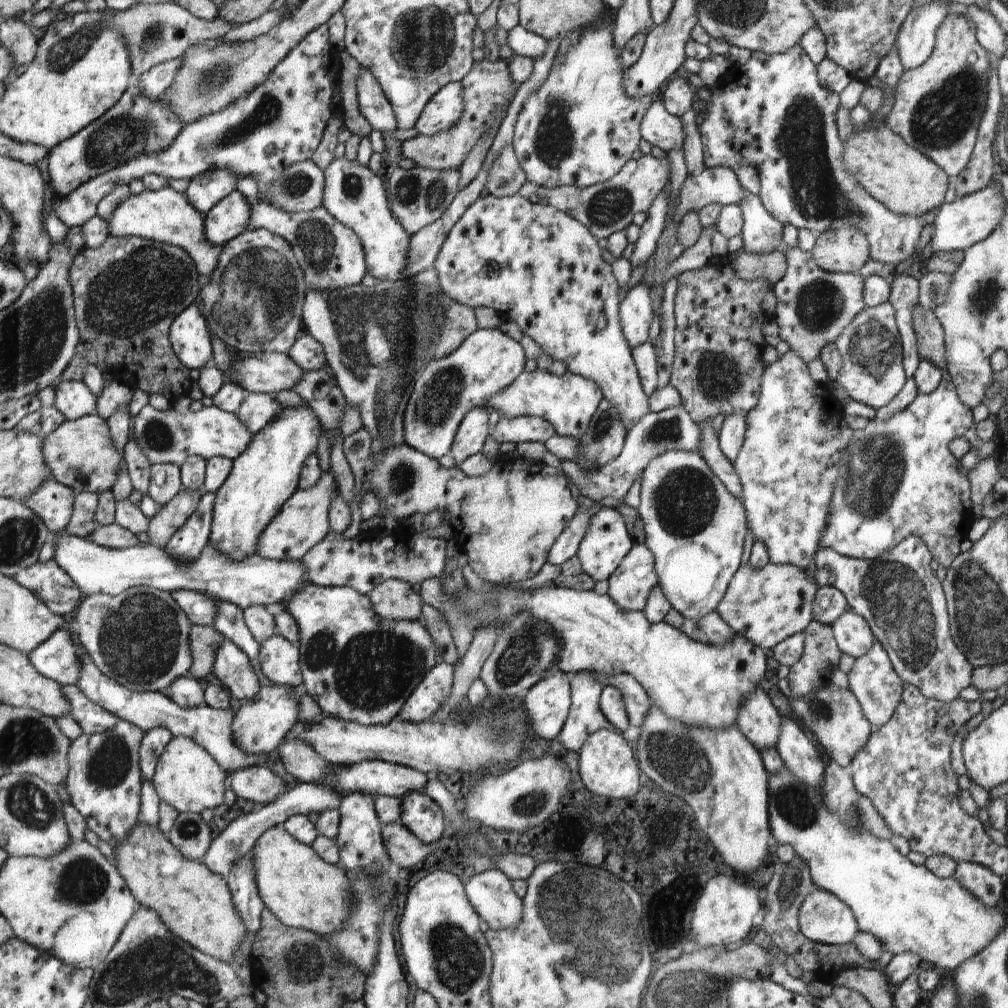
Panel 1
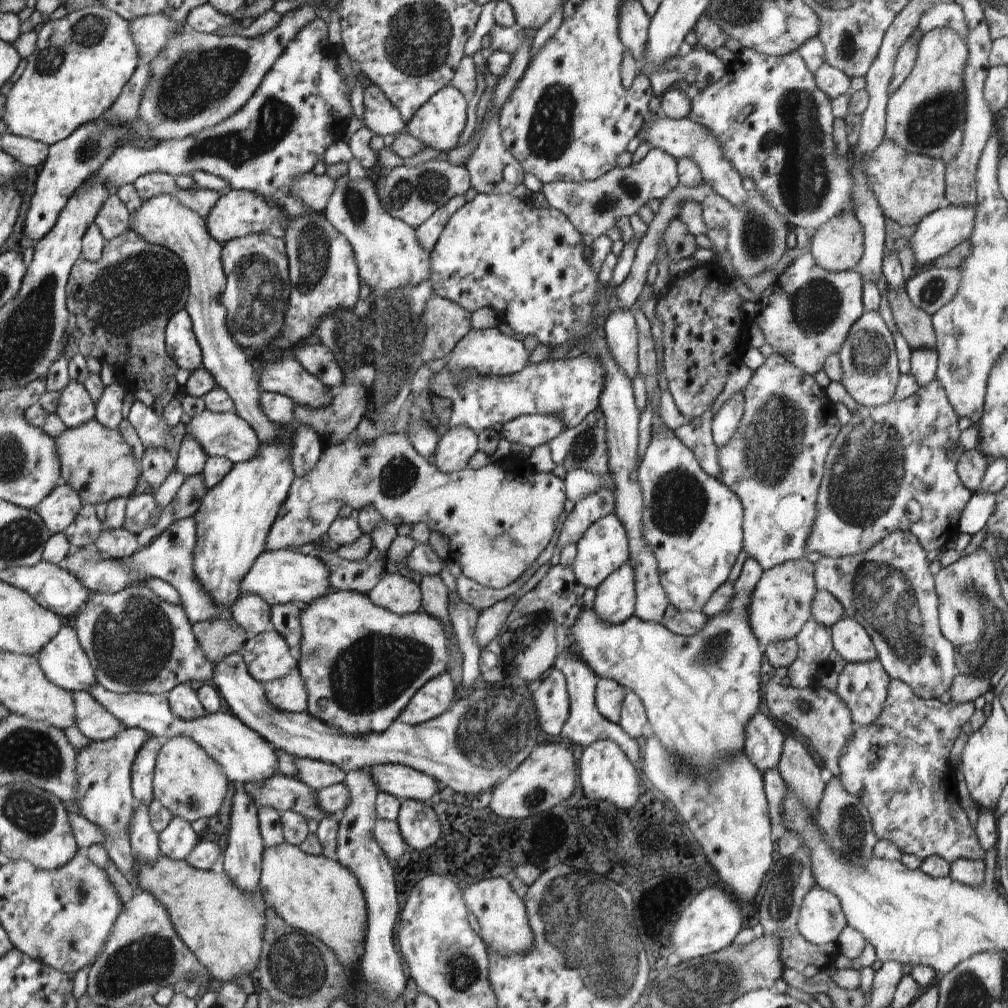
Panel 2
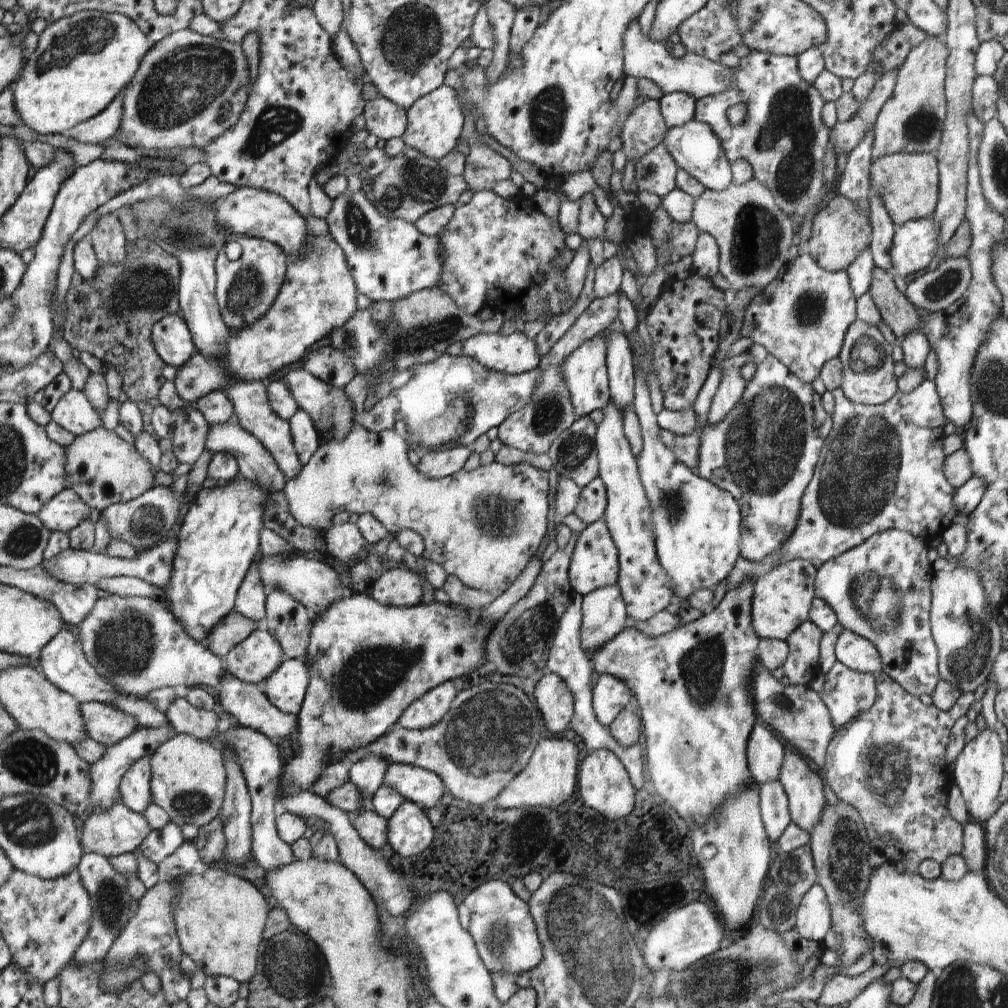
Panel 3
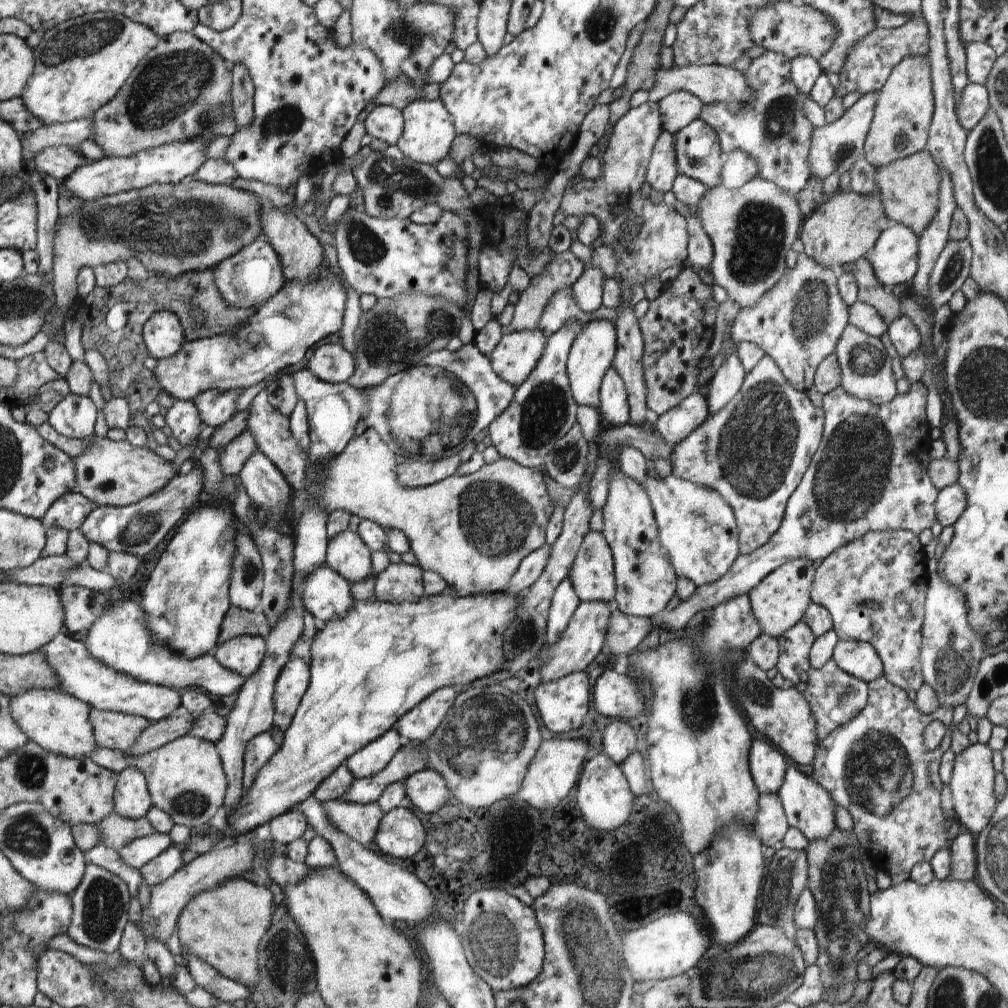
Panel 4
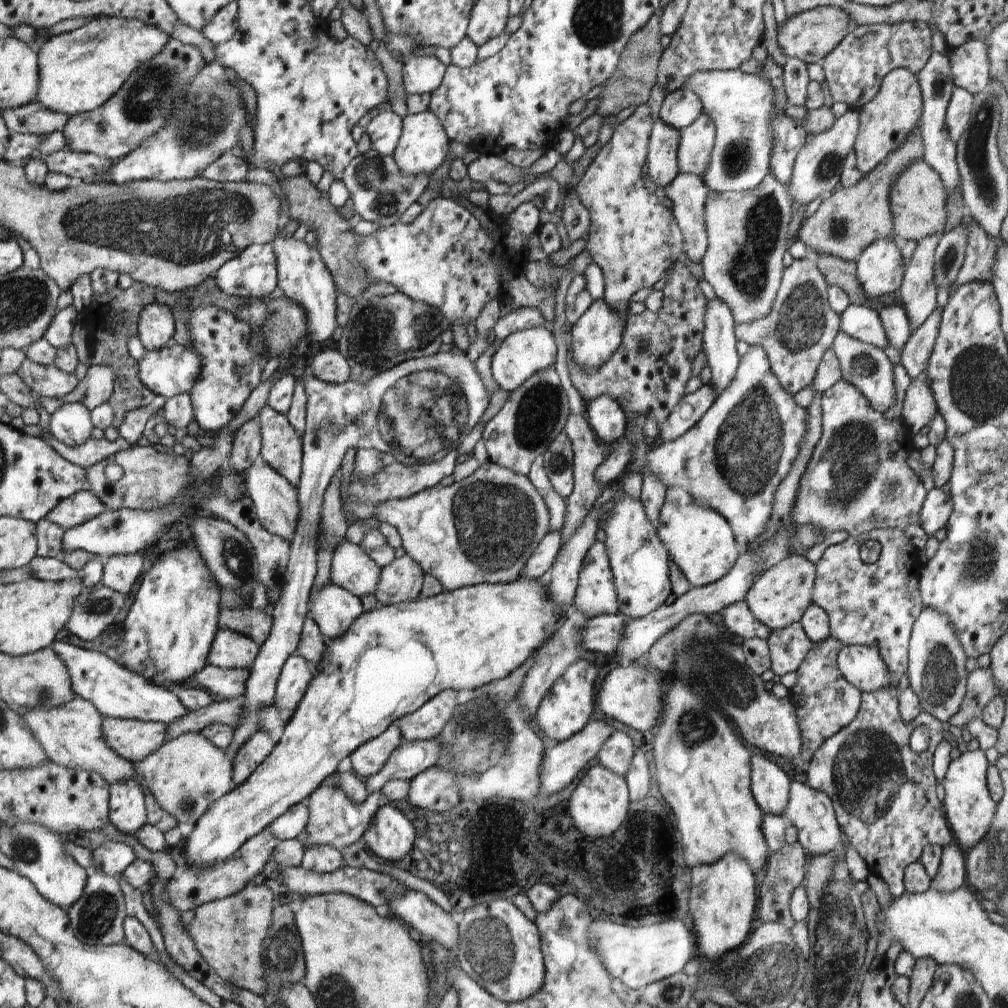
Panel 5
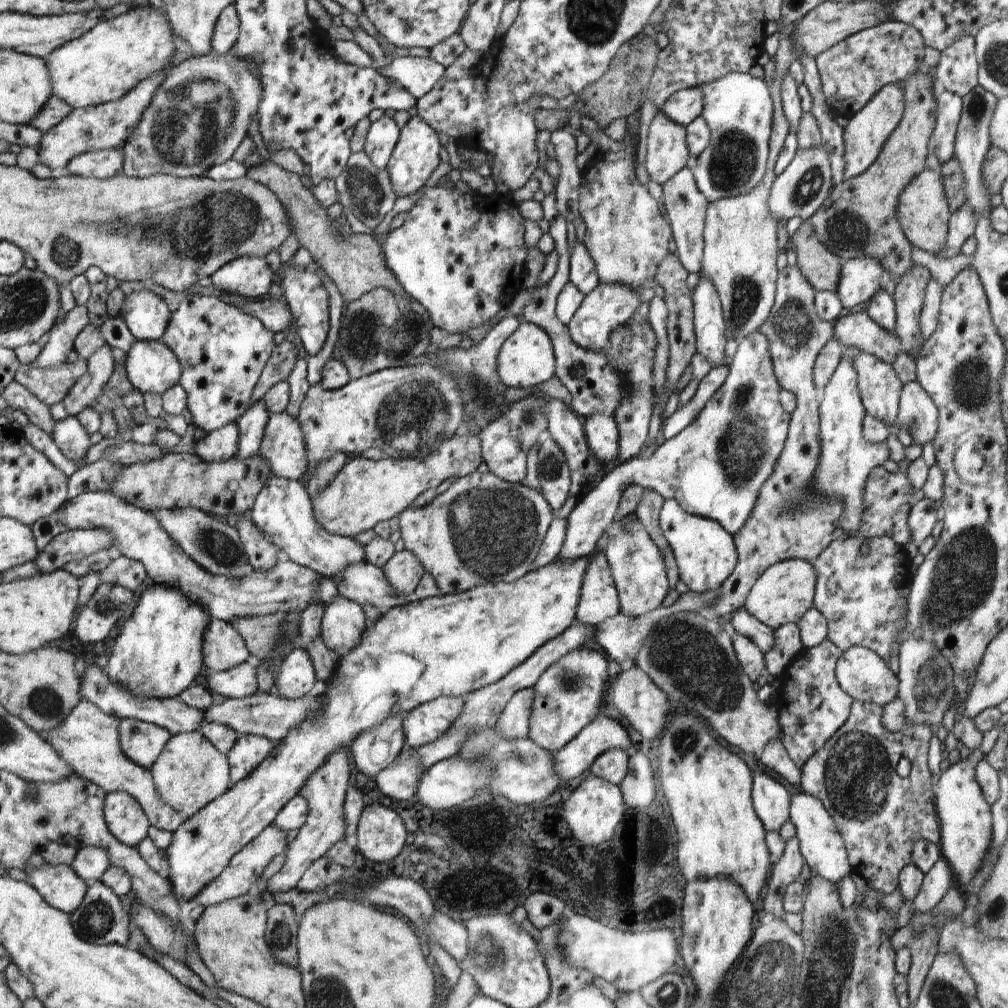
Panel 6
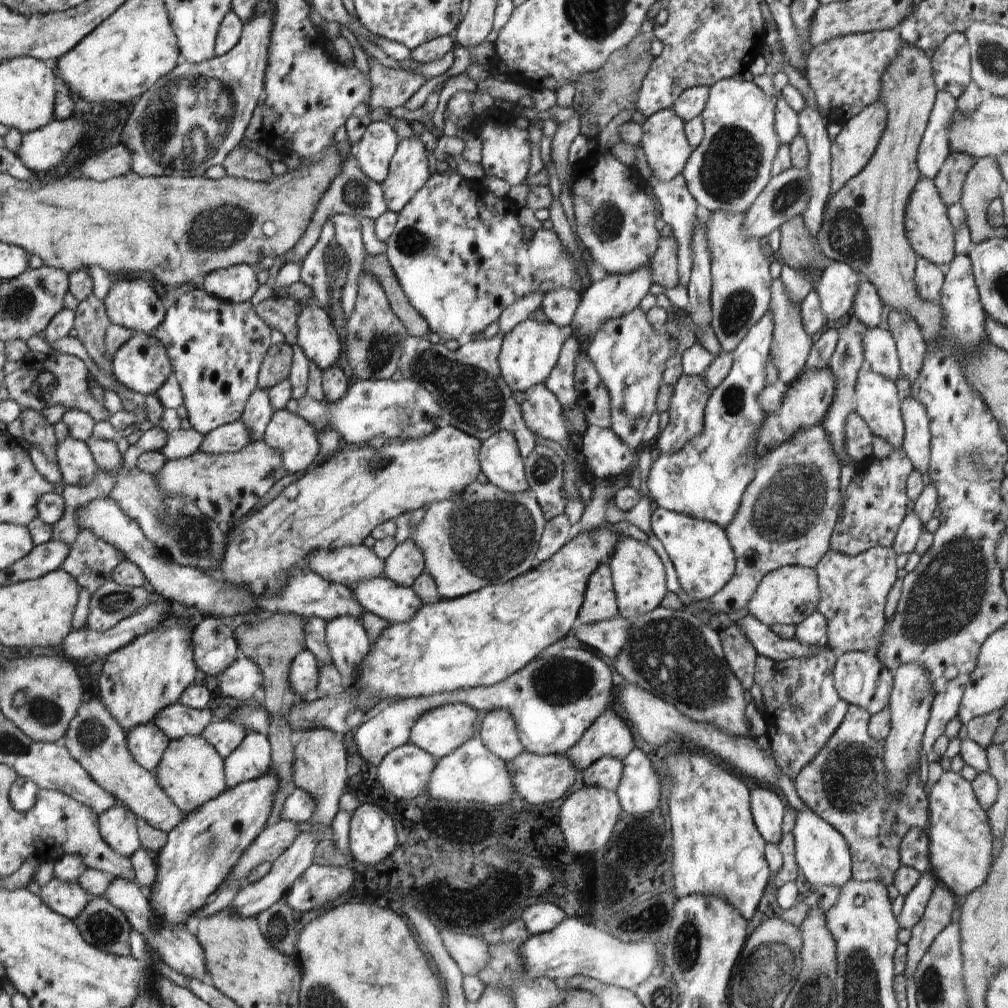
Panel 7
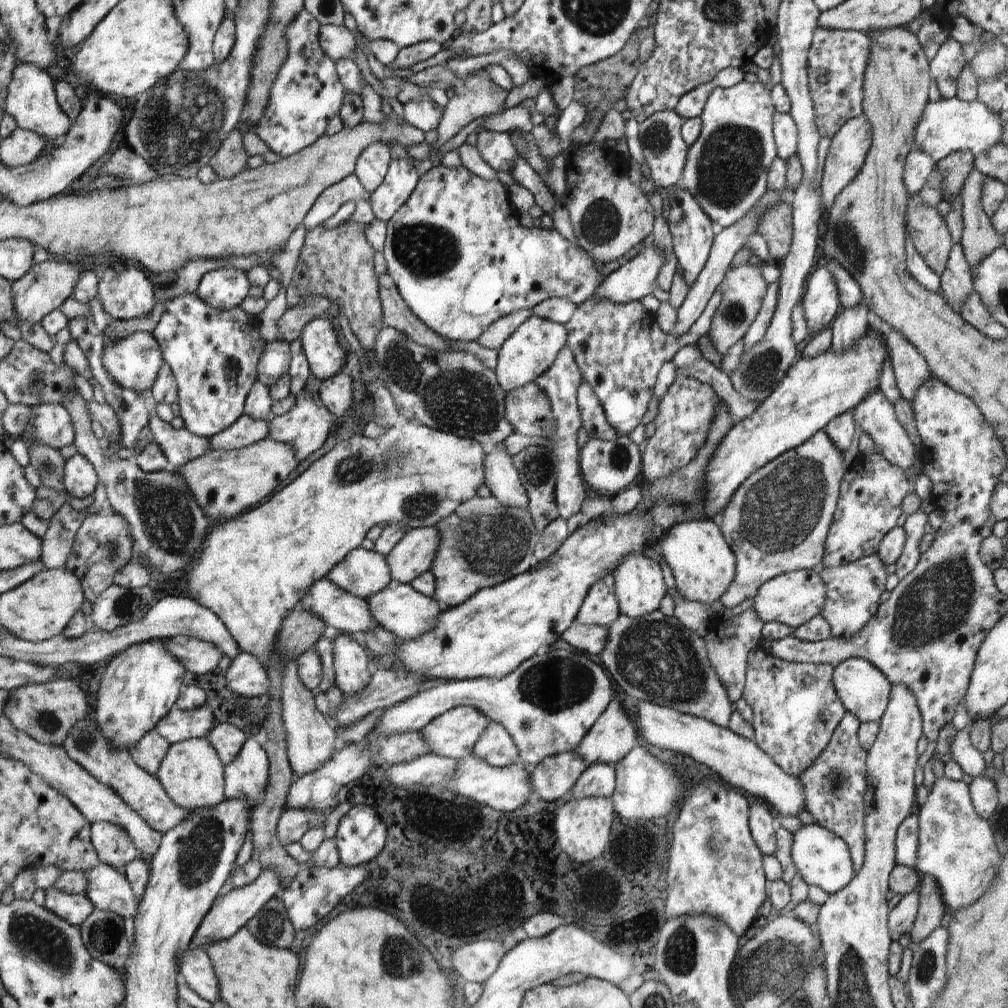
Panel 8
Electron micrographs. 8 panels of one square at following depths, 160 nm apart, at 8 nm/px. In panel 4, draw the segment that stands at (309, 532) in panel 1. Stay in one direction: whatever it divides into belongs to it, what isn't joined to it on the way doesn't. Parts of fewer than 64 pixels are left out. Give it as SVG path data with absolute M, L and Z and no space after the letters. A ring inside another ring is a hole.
M367 428L361 436L358 436L355 440L352 439L344 447L344 450L337 457L334 456L328 463L308 463L308 475L305 477L304 486L298 492L294 492L294 500L292 500L295 519L300 519L301 514L306 513L310 507L324 509L326 512L340 509L351 515L356 514L360 518L368 519L379 524L382 528L386 528L387 526L390 529L401 530L408 539L410 550L412 550L412 554L418 560L418 565L424 568L425 571L434 571L439 573L440 576L443 576L448 586L452 586L456 590L458 597L467 597L476 593L506 593L510 579L516 572L522 559L545 543L545 530L553 512L553 502L549 497L542 470L534 467L523 467L513 460L500 457L495 461L484 463L473 474L464 476L452 475L447 479L441 480L439 483L426 485L425 487L408 488L399 483L396 454L398 454L398 451L387 437L383 437L379 432Z

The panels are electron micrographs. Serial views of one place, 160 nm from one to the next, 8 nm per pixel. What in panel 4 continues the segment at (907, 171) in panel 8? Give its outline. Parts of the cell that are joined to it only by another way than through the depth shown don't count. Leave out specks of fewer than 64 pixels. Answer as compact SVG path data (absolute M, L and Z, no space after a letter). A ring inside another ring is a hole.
M968 83L957 100L956 116L962 128L968 132L984 116L989 106L989 92L985 85Z

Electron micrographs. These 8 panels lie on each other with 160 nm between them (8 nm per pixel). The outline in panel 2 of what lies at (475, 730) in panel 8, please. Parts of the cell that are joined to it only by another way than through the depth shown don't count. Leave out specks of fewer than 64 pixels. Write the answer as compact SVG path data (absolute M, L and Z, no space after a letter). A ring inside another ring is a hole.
M446 672L416 692L403 708L399 719L410 726L421 725L450 710L452 698L454 698L454 684Z

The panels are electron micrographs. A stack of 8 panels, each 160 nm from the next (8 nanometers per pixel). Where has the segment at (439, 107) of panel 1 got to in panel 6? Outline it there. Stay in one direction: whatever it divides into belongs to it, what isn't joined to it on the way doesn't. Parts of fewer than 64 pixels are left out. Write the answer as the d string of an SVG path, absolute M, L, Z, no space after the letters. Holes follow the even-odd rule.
M419 115L410 118L399 136L398 146L387 165L388 176L392 180L392 188L396 190L398 197L416 194L420 191L420 188L424 187L426 180L430 178L430 174L440 164L438 150L440 150L440 140L438 140L436 132L432 130L432 126L426 124L424 118L420 118Z

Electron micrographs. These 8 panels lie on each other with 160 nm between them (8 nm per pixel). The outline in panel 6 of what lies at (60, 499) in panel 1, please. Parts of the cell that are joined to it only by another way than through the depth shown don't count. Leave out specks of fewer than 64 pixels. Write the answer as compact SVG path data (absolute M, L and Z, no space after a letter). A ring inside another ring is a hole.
M91 491L80 494L60 508L58 522L67 529L102 528L112 534L114 546L121 555L141 563L145 572L156 584L176 586L188 600L202 605L210 619L230 620L242 616L267 616L290 612L301 614L308 604L320 600L328 606L339 595L338 585L330 577L322 577L310 568L298 565L292 560L280 560L272 570L254 570L243 578L226 578L207 572L198 565L176 540L164 530L160 520L144 509L136 508L108 491Z

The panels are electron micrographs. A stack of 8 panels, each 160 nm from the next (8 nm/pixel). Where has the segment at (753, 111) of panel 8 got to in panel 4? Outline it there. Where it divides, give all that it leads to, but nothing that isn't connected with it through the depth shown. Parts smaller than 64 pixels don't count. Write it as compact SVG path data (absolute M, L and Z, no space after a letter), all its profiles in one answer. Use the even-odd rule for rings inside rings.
M688 65L687 67L672 67L669 70L661 68L657 70L655 87L649 90L649 98L659 102L672 91L688 91L697 96L704 104L724 103L727 106L731 102L746 103L751 99L751 90L746 77L733 67L722 65ZM735 148L722 155L719 184L727 189L737 189L759 174L758 161L748 153Z

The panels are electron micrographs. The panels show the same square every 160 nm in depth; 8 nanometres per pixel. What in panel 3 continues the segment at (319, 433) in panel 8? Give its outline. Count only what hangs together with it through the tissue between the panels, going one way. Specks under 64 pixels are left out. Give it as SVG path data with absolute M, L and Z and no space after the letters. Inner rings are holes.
M231 381L231 386L224 389L228 398L234 405L234 412L238 417L239 424L244 430L252 433L271 452L280 471L287 480L296 479L303 470L299 453L296 452L294 437L291 433L290 421L276 414L271 408L267 387L262 381Z

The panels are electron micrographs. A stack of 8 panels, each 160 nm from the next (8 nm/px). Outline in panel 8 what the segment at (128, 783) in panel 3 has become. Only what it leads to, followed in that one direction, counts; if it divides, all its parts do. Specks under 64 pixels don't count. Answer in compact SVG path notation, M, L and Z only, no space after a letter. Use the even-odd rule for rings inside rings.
M110 822L92 824L91 840L99 853L100 863L116 870L122 871L136 856L141 856L128 832Z

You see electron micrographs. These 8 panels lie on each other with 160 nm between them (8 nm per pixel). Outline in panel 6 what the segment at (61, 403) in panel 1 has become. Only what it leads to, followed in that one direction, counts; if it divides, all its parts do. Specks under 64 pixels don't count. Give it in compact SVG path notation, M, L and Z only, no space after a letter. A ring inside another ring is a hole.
M68 415L64 420L54 422L51 437L68 460L85 465L84 458L92 444L88 432L76 416Z

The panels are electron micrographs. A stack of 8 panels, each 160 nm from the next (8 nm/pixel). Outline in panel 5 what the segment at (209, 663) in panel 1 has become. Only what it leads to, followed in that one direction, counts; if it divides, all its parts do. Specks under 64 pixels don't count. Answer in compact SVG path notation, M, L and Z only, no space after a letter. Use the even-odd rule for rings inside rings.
M248 606L222 609L219 612L219 628L232 629L251 637L259 646L268 638L272 621L272 614Z

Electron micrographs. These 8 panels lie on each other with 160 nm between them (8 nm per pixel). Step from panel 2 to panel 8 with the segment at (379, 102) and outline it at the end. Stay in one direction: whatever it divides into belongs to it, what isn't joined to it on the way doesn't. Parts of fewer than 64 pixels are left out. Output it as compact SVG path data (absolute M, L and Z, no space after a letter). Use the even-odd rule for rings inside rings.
M372 142L371 147L359 157L353 174L359 178L359 182L362 182L368 192L375 192L387 178L391 160L390 145L384 142Z

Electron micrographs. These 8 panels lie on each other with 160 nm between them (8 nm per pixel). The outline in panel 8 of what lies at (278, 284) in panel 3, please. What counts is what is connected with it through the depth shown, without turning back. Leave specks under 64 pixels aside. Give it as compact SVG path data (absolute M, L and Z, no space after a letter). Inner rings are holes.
M225 267L208 272L197 289L197 294L212 308L231 310L241 306L240 302L248 296L250 280L246 272Z

